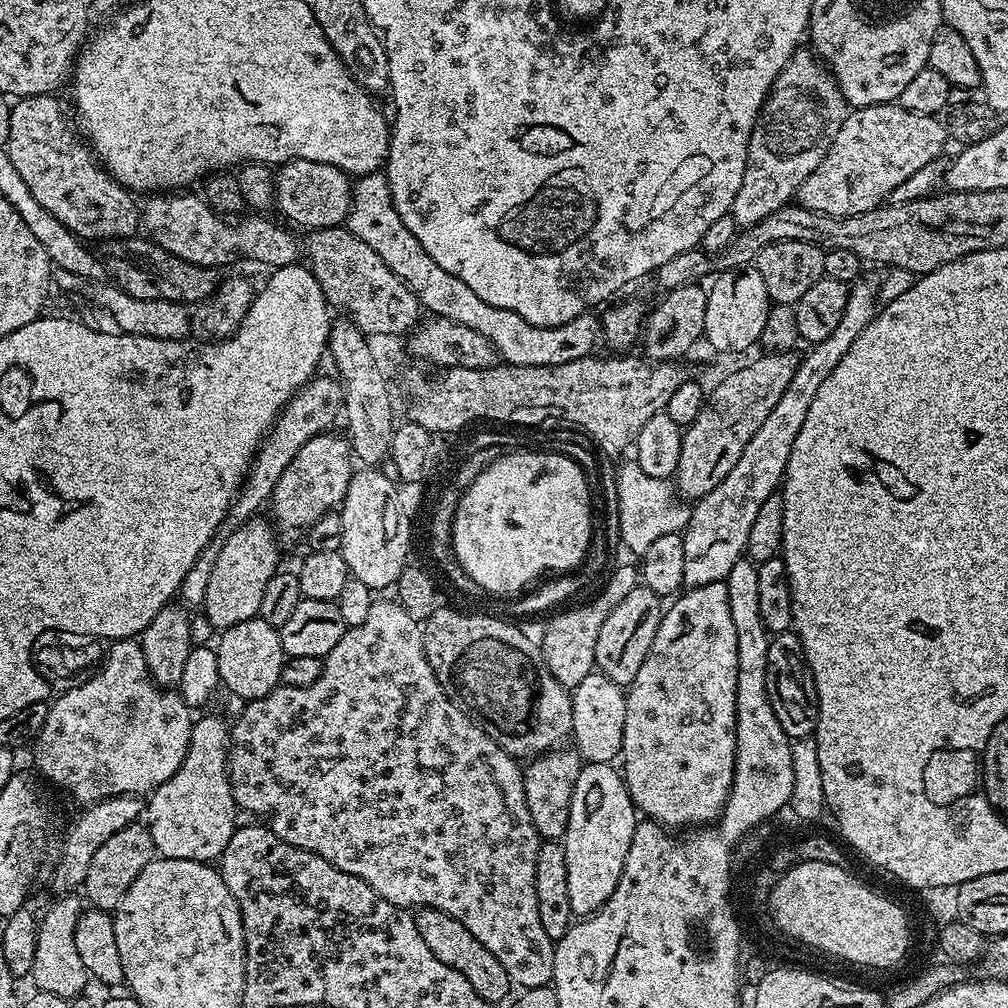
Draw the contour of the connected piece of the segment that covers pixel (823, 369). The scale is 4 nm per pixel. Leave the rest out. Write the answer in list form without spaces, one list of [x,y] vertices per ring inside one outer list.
[[[864,278],[857,279],[849,287],[846,298],[846,310],[842,310],[842,322],[822,342],[811,345],[800,357],[800,364],[794,370],[794,376],[782,398],[770,411],[757,433],[746,443],[742,456],[735,463],[730,474],[714,489],[701,495],[691,509],[688,525],[684,527],[684,549],[686,550],[686,568],[684,583],[688,588],[706,586],[708,583],[725,581],[734,564],[745,555],[750,538],[750,526],[754,526],[754,518],[766,498],[770,498],[781,487],[786,470],[786,462],[790,458],[790,450],[794,446],[794,438],[798,438],[798,430],[802,430],[802,422],[806,422],[806,410],[810,410],[810,402],[814,402],[814,394],[818,394],[822,382],[834,374],[834,366],[842,362],[846,350],[854,346],[858,334],[870,326],[878,311],[877,285],[867,284]]]

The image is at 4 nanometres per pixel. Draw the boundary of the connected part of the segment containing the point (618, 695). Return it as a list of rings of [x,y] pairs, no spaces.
[[[593,670],[588,677],[584,678],[578,686],[571,689],[572,697],[572,731],[571,739],[576,739],[575,751],[589,764],[612,764],[621,755],[624,747],[624,723],[626,722],[626,695],[621,685],[615,684],[610,678],[601,676],[599,671]]]

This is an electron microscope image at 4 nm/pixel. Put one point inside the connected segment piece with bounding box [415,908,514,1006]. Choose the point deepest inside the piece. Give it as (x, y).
(449, 940)

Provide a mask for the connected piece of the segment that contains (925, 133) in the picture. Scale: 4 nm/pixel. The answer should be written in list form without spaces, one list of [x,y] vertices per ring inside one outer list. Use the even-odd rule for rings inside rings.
[[[899,103],[857,108],[845,115],[822,162],[796,191],[800,207],[831,216],[853,216],[887,201],[894,186],[902,186],[914,170],[933,163],[946,145],[946,128],[936,116],[914,114]]]

